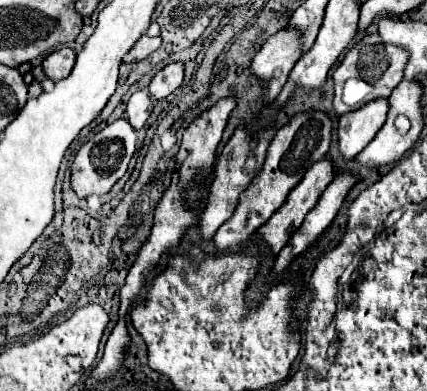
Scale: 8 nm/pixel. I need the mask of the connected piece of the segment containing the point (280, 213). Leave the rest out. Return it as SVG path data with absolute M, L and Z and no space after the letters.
M325 156L325 158L319 160L319 162L315 162L315 164L305 172L303 180L289 192L289 196L287 196L287 200L283 202L283 206L267 220L267 224L263 224L263 226L259 228L259 234L261 234L263 240L271 246L273 254L279 254L279 250L289 242L291 234L303 224L305 214L307 214L311 208L315 208L319 196L323 194L323 190L325 190L325 188L331 184L331 180L335 178L333 168L335 168L335 164L333 164L333 160L331 160L329 156Z

